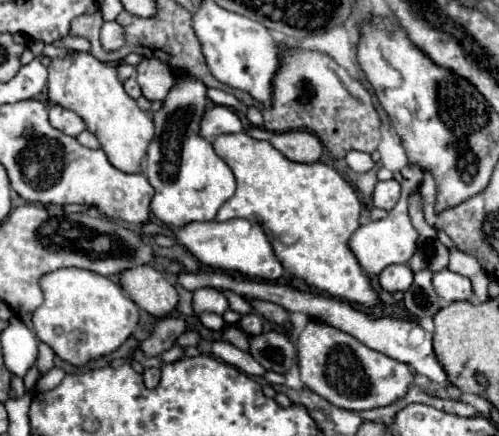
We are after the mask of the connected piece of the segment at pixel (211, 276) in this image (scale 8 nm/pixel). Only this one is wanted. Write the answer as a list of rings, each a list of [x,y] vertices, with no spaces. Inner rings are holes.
[[[200,268],[200,270],[194,270],[194,272],[180,272],[180,274],[176,274],[176,282],[188,292],[194,292],[194,290],[206,288],[206,286],[222,288],[222,290],[230,290],[230,292],[242,296],[242,298],[268,300],[268,302],[284,306],[290,312],[304,312],[310,318],[318,318],[318,320],[322,320],[322,322],[326,322],[326,324],[330,324],[330,326],[358,338],[362,344],[366,344],[372,350],[378,350],[378,352],[382,352],[382,354],[386,354],[386,356],[390,356],[390,358],[394,358],[398,362],[410,364],[410,368],[416,374],[424,374],[424,376],[432,378],[438,384],[450,386],[450,382],[446,380],[446,372],[442,370],[440,362],[434,356],[432,334],[422,330],[418,324],[414,324],[410,320],[396,320],[396,318],[388,318],[388,316],[374,318],[374,316],[368,316],[368,314],[356,310],[348,302],[332,298],[332,296],[322,296],[322,294],[314,294],[314,292],[308,292],[308,290],[296,290],[292,286],[282,286],[282,284],[258,282],[258,280],[250,280],[250,278],[234,278],[234,276],[230,276],[230,274],[222,272],[222,270]]]

